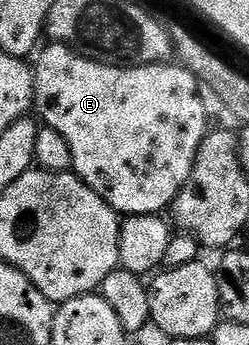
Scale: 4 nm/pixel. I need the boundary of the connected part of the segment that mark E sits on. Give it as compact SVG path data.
M58 43L44 44L38 50L37 56L33 61L33 72L35 74L34 108L37 110L37 113L39 109L40 115L38 114L38 116L46 128L52 129L53 131L61 131L61 135L65 135L65 143L69 143L71 164L75 176L80 177L94 193L101 195L105 199L105 203L109 203L109 207L113 207L116 213L120 215L130 215L133 217L137 215L149 215L150 213L159 215L164 211L170 210L177 199L177 195L185 187L187 180L190 179L191 172L193 171L193 163L197 159L197 151L201 147L204 139L207 138L209 132L209 124L207 125L207 105L203 102L202 95L204 96L204 94L201 92L200 81L189 70L184 69L178 63L136 65L134 67L102 65L100 61L90 61L89 58L82 57L81 54L75 52L68 45Z

